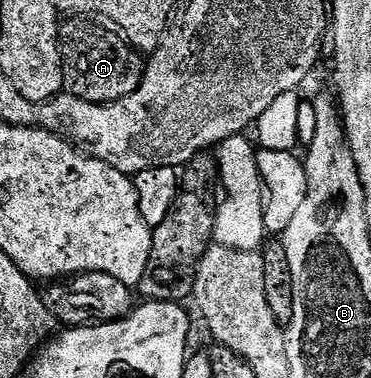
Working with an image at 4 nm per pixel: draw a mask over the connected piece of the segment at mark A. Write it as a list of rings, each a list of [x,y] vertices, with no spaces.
[[[67,18],[59,25],[59,53],[63,59],[63,82],[66,91],[90,104],[112,104],[123,96],[133,94],[143,77],[144,57],[110,27],[98,28],[97,25],[86,24],[83,20],[86,19]]]

